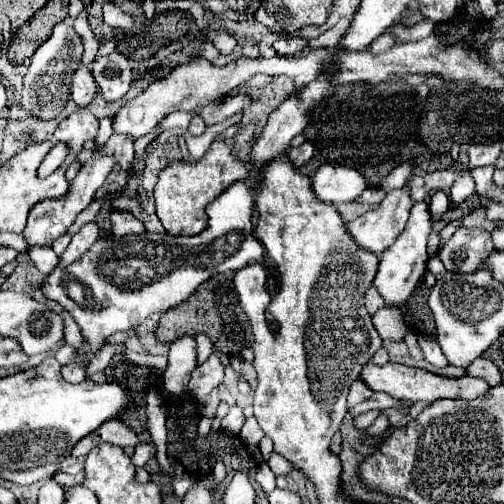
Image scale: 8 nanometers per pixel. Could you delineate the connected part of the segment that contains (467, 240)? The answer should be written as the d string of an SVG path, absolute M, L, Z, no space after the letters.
M458 227L438 257L444 261L448 271L474 273L482 267L484 259L492 251L494 251L494 243L488 231Z

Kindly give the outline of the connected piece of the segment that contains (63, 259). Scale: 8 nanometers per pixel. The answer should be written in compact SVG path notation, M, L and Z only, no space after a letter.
M88 223L88 225L84 225L74 237L72 237L72 241L70 241L70 245L68 245L68 249L64 251L64 255L60 255L60 267L68 267L70 263L74 263L76 259L80 259L80 255L84 253L84 251L88 251L88 247L92 247L92 243L98 239L98 233L100 233L100 229L98 229L98 225L96 223Z

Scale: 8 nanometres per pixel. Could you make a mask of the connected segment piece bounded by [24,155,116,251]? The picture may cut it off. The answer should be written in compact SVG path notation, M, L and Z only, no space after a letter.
M108 155L106 157L96 157L96 159L88 161L88 163L84 163L80 173L74 177L74 181L72 181L72 185L70 185L70 189L68 189L68 193L64 197L60 197L60 199L44 199L44 201L36 203L36 207L32 207L32 211L28 213L26 229L24 229L24 237L28 241L28 251L32 247L36 247L36 245L52 247L52 243L60 235L68 233L68 229L74 223L76 215L90 205L90 201L94 199L94 193L104 185L104 179L108 177L108 173L112 171L114 165L116 165L114 157L108 157Z

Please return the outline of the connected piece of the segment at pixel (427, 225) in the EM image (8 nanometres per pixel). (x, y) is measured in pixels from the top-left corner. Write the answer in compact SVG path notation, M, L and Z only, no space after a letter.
M424 201L414 203L406 229L384 251L384 255L380 257L378 273L374 277L374 287L378 289L382 299L386 299L388 307L402 307L412 297L412 293L416 291L416 287L418 287L418 283L420 283L420 279L422 279L422 275L426 271L426 261L428 261L426 239L428 239L430 231L432 231L432 217L430 217L428 205Z

